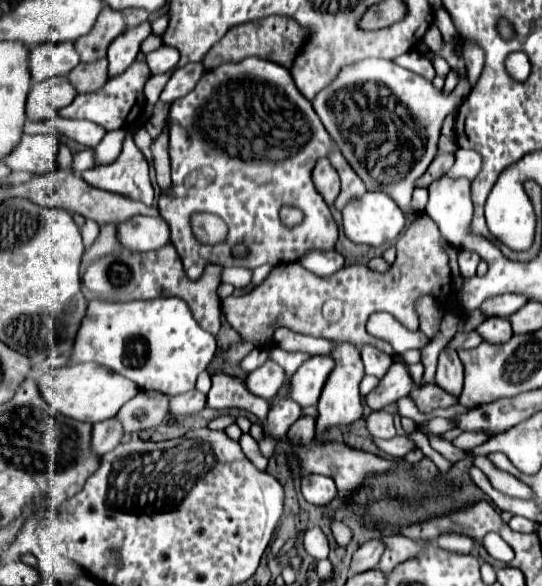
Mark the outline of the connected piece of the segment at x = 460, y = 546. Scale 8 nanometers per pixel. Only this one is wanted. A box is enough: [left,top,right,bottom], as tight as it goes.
[437,533,475,553]

